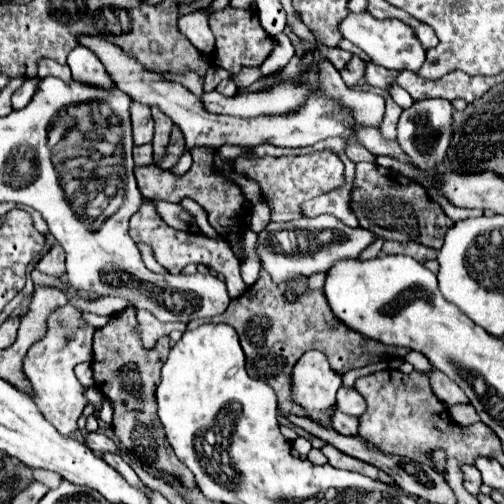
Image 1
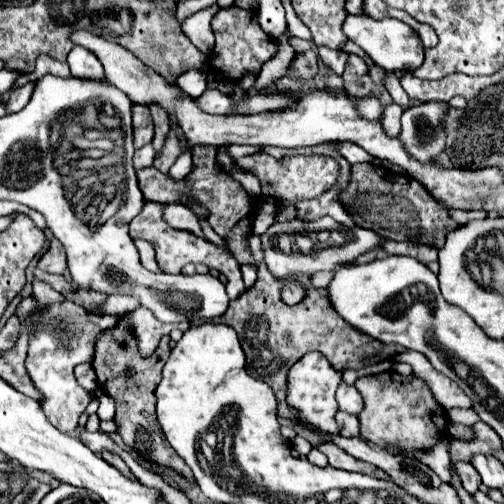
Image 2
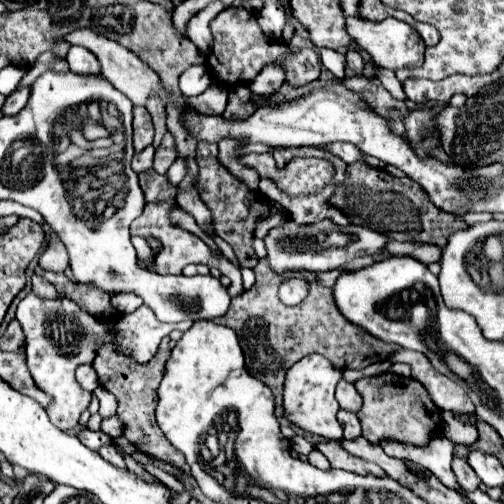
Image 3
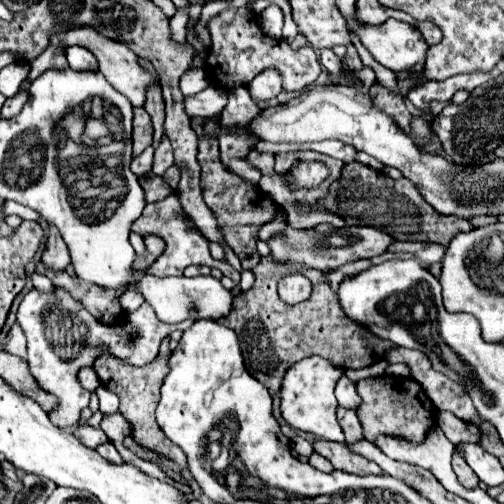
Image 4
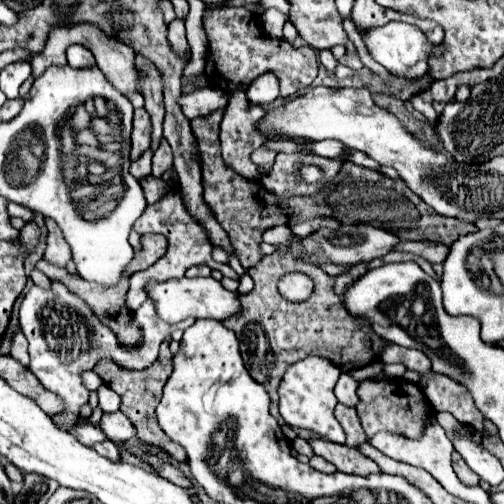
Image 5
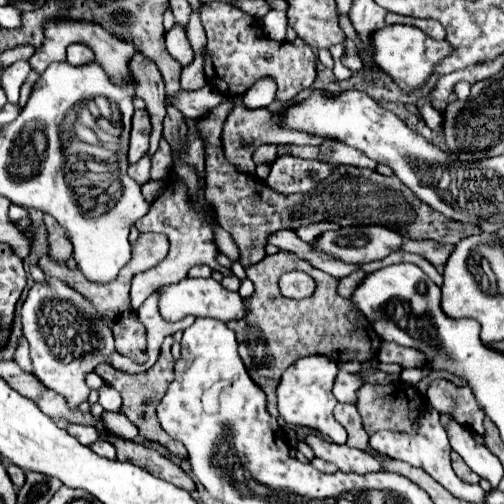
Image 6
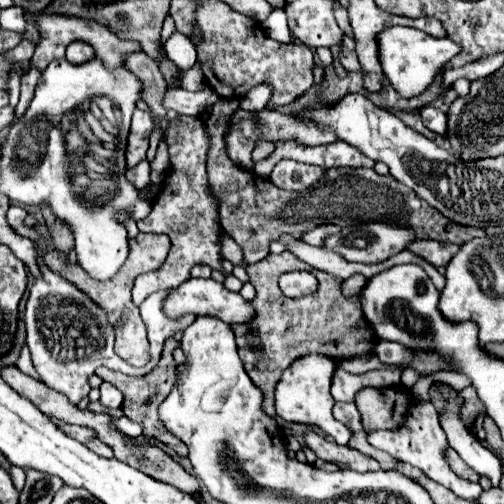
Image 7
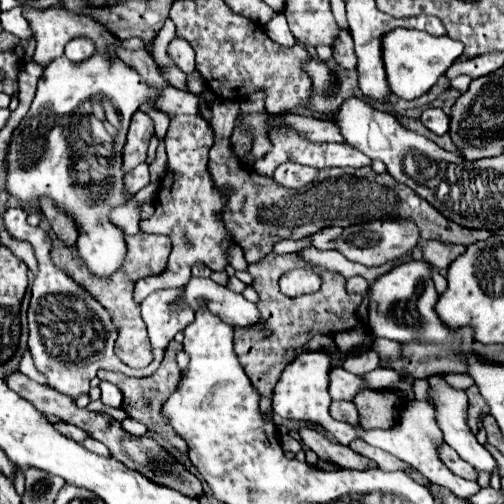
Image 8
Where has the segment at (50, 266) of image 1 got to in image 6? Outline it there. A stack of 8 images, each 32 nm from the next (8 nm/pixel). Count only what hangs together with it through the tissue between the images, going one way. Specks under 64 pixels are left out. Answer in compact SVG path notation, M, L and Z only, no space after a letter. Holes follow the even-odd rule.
M44 214L44 224L48 228L48 256L56 262L66 264L68 258L72 256L72 244L68 244L68 238L60 224L48 214Z

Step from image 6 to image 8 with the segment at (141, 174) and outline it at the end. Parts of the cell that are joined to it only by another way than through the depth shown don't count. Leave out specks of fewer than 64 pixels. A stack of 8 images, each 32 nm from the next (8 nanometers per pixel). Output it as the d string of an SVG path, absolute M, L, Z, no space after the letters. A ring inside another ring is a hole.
M144 162L144 164L138 164L132 172L128 172L128 174L124 176L124 182L126 182L126 186L128 186L130 192L138 192L140 188L148 186L148 182L150 182L148 164L146 164L146 162Z

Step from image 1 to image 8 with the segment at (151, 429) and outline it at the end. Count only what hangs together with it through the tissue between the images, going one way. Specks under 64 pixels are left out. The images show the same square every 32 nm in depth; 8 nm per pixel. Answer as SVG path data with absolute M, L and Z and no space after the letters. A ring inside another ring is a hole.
M172 340L172 342L168 344L168 348L166 348L166 354L164 354L164 360L162 360L160 368L158 368L152 376L146 376L146 378L130 378L130 376L124 376L124 374L120 374L120 372L100 370L100 372L98 372L98 378L100 378L100 380L108 380L108 382L112 382L112 384L116 384L116 386L120 388L120 392L124 394L122 410L124 410L130 418L142 422L142 424L148 428L148 432L160 434L164 440L168 440L170 444L174 444L176 450L180 450L182 454L186 454L186 452L188 452L186 442L166 424L166 420L164 420L162 414L160 414L162 404L168 400L168 396L176 390L176 386L178 386L178 382L180 382L180 368L178 368L178 364L176 364L176 352L178 352L180 348L182 348L182 344L178 344L176 340Z

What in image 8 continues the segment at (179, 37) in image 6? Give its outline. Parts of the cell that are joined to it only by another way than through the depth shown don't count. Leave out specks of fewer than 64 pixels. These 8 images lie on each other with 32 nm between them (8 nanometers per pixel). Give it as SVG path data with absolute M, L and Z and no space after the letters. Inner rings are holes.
M174 36L168 44L168 56L172 62L184 72L190 74L194 70L194 48L188 46L188 40L182 40L180 36Z

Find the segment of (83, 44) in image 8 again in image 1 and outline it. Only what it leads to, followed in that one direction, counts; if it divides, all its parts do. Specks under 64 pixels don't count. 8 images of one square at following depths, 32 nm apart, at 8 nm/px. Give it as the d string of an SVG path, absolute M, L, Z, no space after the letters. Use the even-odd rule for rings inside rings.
M76 46L70 52L68 66L70 66L72 78L76 82L96 84L96 88L116 88L116 84L112 84L112 78L108 76L108 72L106 72L104 64L98 60L98 56L84 46Z

